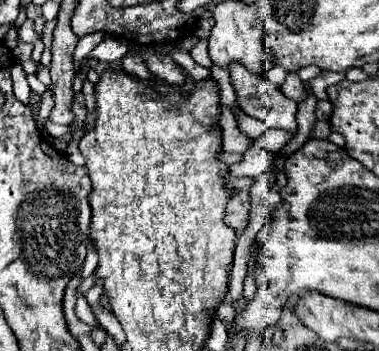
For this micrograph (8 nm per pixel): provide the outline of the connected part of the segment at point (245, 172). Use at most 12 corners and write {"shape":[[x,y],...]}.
{"shape":[[267,129],[253,139],[239,163],[227,167],[225,181],[257,179],[273,155],[291,139]]}

